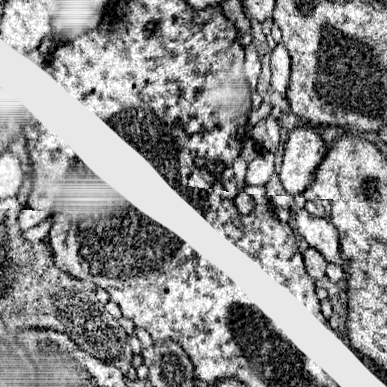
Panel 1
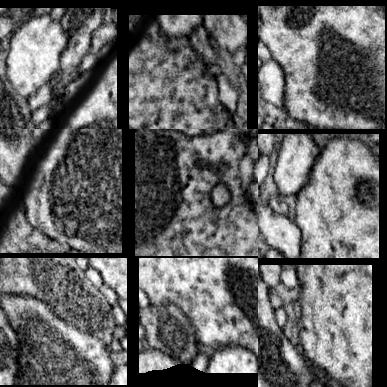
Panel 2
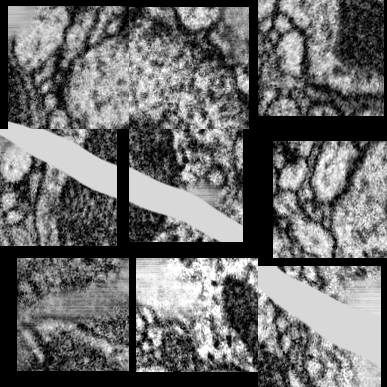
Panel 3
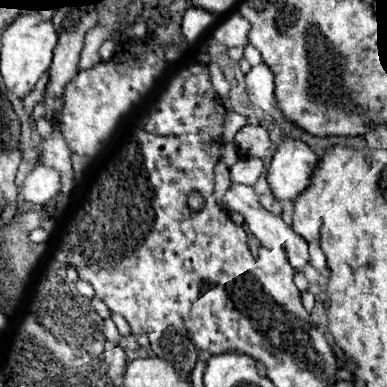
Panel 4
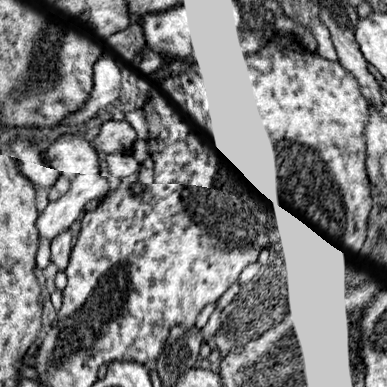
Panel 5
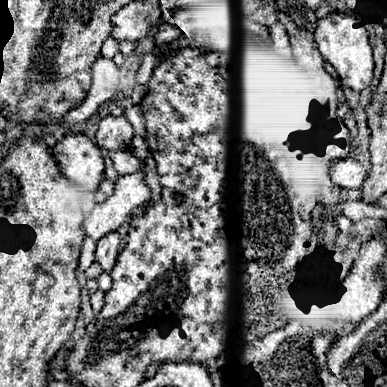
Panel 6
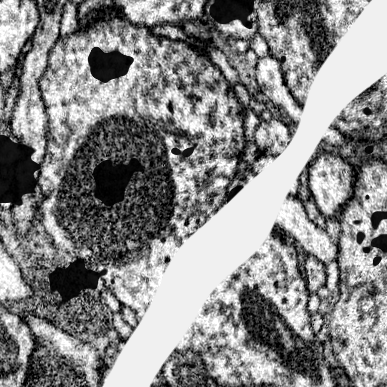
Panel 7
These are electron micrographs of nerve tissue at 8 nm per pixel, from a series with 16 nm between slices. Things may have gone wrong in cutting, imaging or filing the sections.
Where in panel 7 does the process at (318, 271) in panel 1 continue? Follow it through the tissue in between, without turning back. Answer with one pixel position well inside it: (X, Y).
(315, 273)

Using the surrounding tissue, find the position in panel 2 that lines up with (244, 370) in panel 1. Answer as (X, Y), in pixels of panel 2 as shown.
(249, 334)

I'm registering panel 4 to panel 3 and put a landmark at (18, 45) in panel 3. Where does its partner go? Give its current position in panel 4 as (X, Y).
(5, 64)

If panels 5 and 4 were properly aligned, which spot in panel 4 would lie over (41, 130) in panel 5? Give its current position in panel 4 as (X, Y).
(322, 138)

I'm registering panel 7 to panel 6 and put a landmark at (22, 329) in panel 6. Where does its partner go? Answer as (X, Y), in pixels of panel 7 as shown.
(378, 349)

